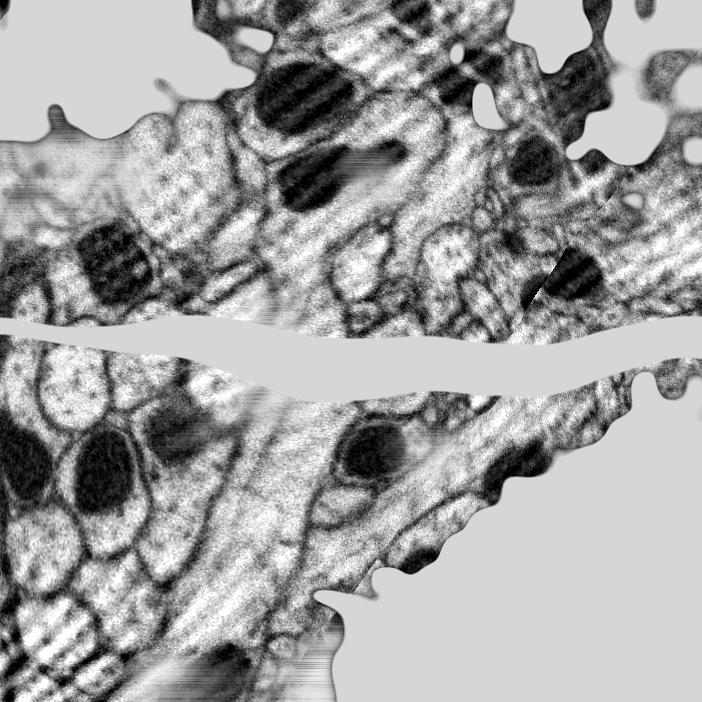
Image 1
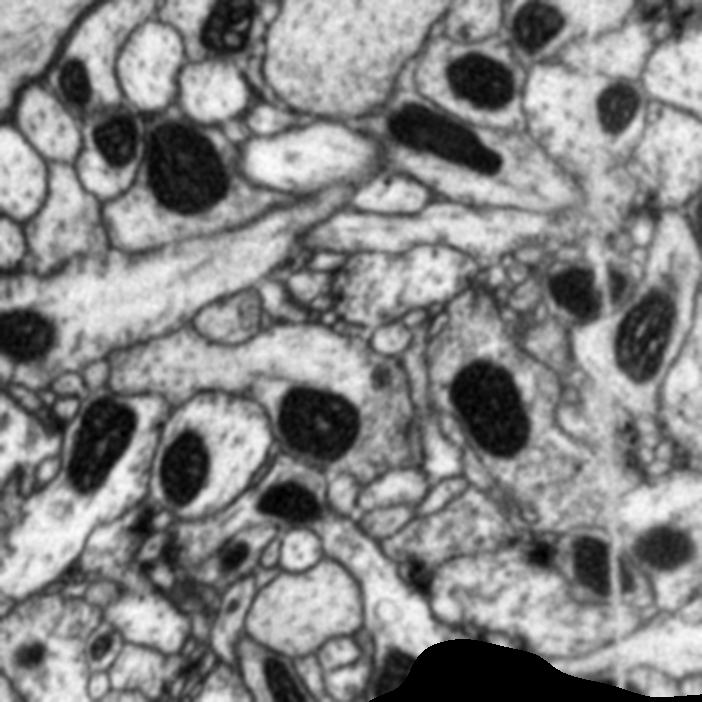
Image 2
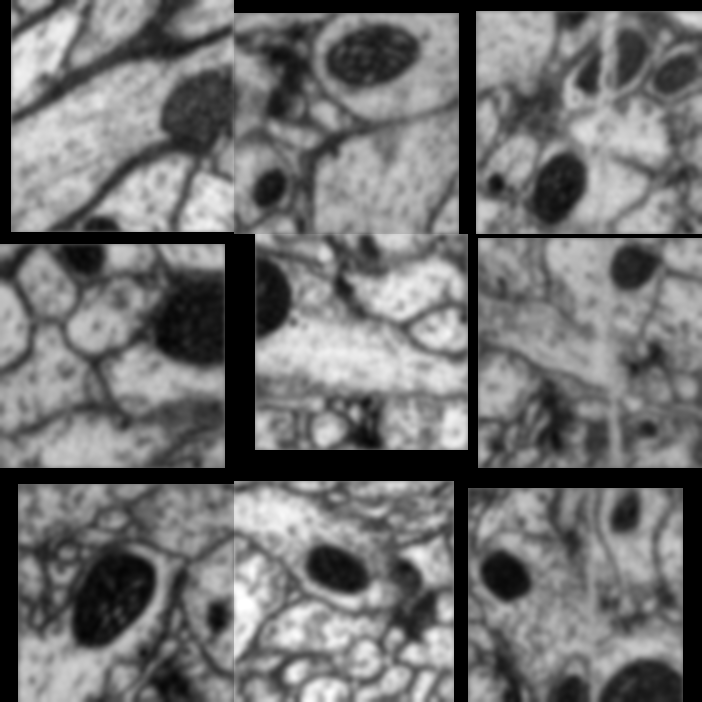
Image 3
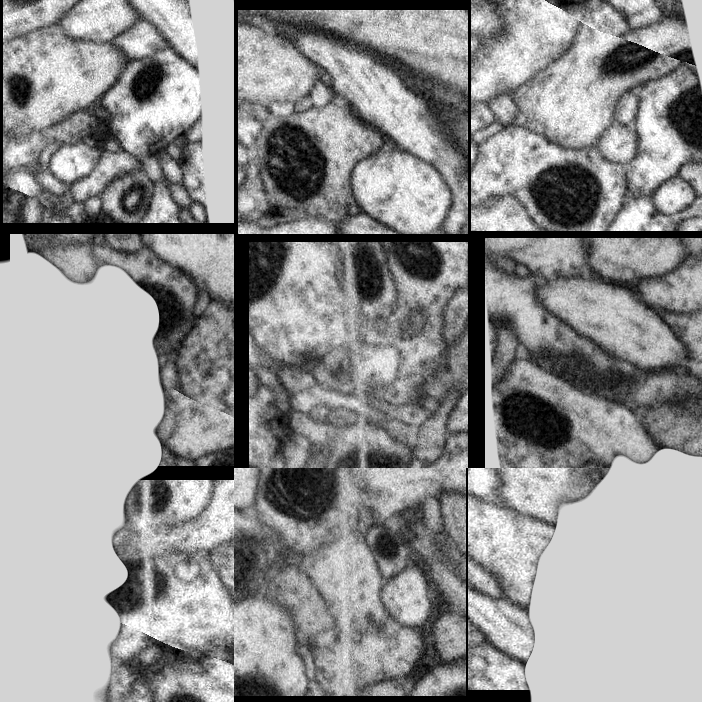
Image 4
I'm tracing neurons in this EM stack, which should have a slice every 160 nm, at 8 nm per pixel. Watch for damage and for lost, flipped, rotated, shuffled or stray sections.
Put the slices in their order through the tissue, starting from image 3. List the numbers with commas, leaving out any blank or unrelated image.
3, 2, 1, 4

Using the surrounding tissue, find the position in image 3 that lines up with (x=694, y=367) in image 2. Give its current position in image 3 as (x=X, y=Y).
(x=673, y=520)

